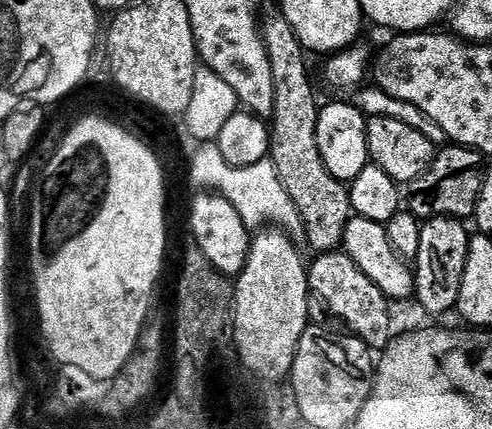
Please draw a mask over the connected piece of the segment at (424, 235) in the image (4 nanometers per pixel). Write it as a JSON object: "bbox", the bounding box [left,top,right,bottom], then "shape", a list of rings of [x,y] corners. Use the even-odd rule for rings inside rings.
{"bbox":[415,217,471,317],"shape":[[[431,217],[421,226],[419,251],[415,258],[415,301],[433,317],[452,314],[456,310],[471,236],[465,225],[464,220],[456,217]]]}

